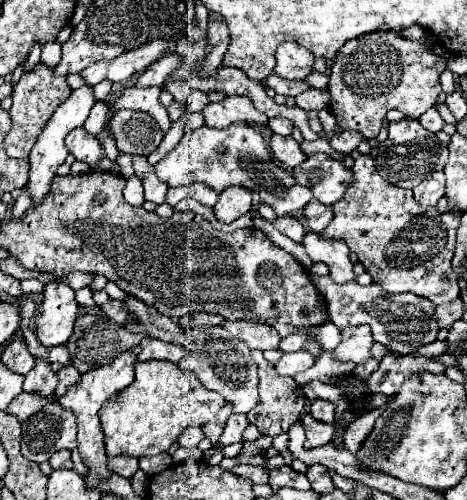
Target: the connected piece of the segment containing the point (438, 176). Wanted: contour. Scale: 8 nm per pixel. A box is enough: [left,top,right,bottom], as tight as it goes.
[413,172,445,208]

